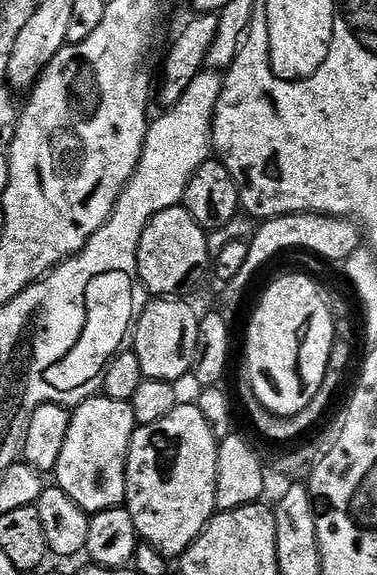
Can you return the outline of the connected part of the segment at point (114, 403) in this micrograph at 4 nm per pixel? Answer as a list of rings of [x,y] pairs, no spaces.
[[[89,398],[70,415],[67,440],[55,467],[56,483],[64,488],[89,515],[117,508],[125,502],[125,469],[133,432],[139,423],[124,398]]]

